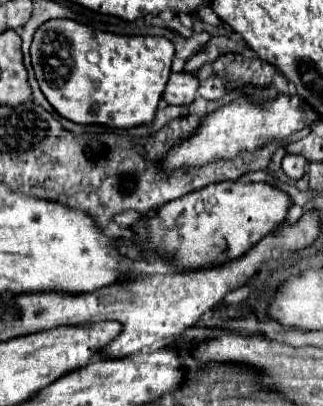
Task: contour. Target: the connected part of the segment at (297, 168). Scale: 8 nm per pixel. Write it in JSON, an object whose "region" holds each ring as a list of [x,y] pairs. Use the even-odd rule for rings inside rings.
{"region":[[[287,154],[281,162],[281,168],[285,174],[293,179],[300,179],[306,171],[307,160],[303,156],[295,156],[295,154]]]}

